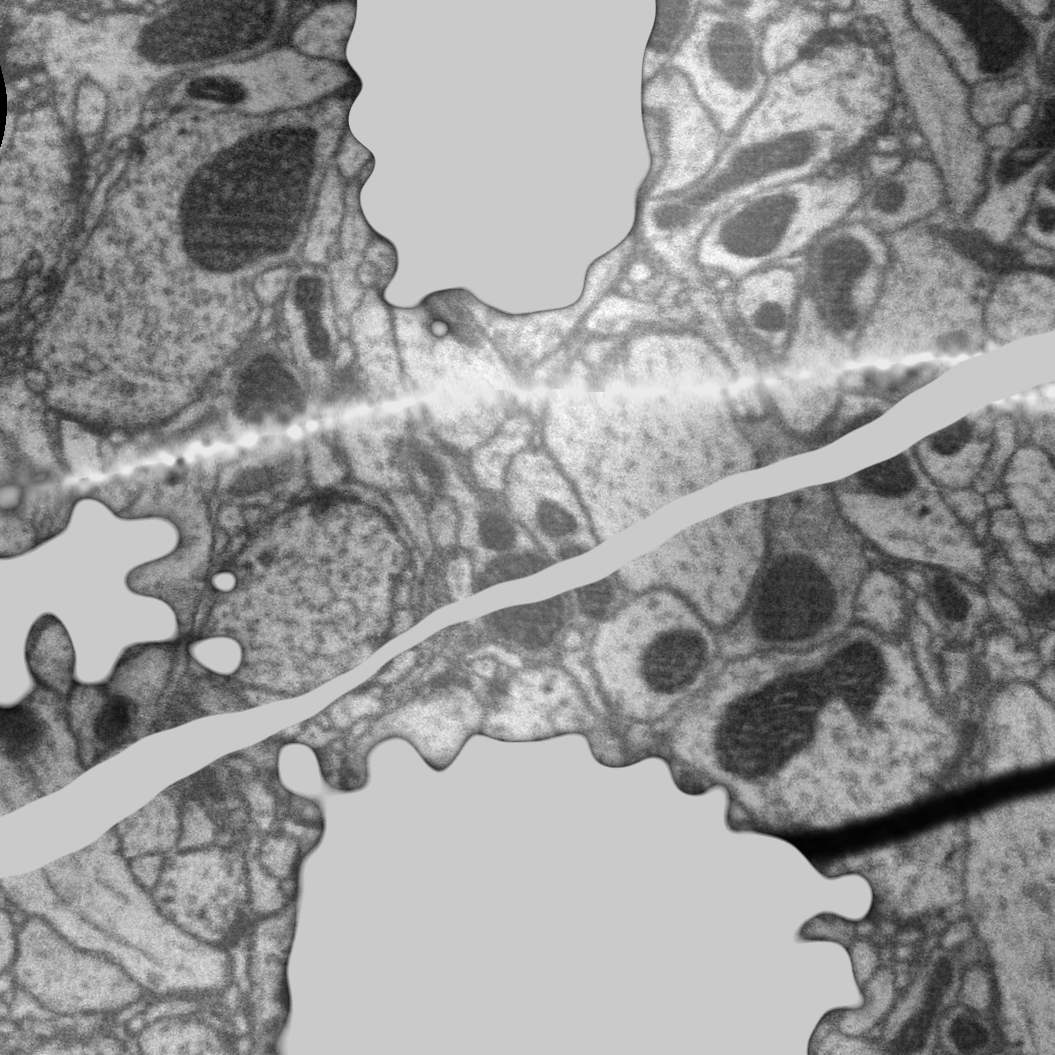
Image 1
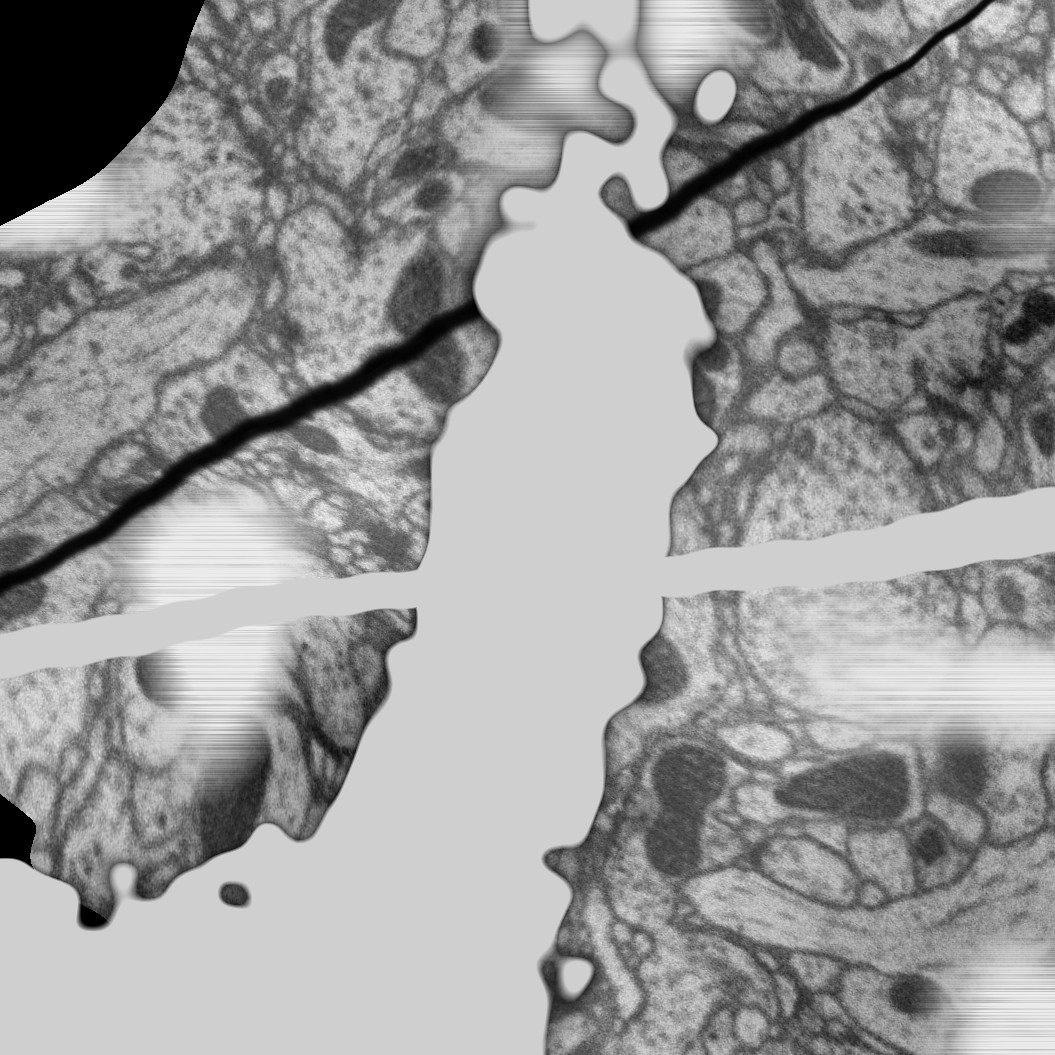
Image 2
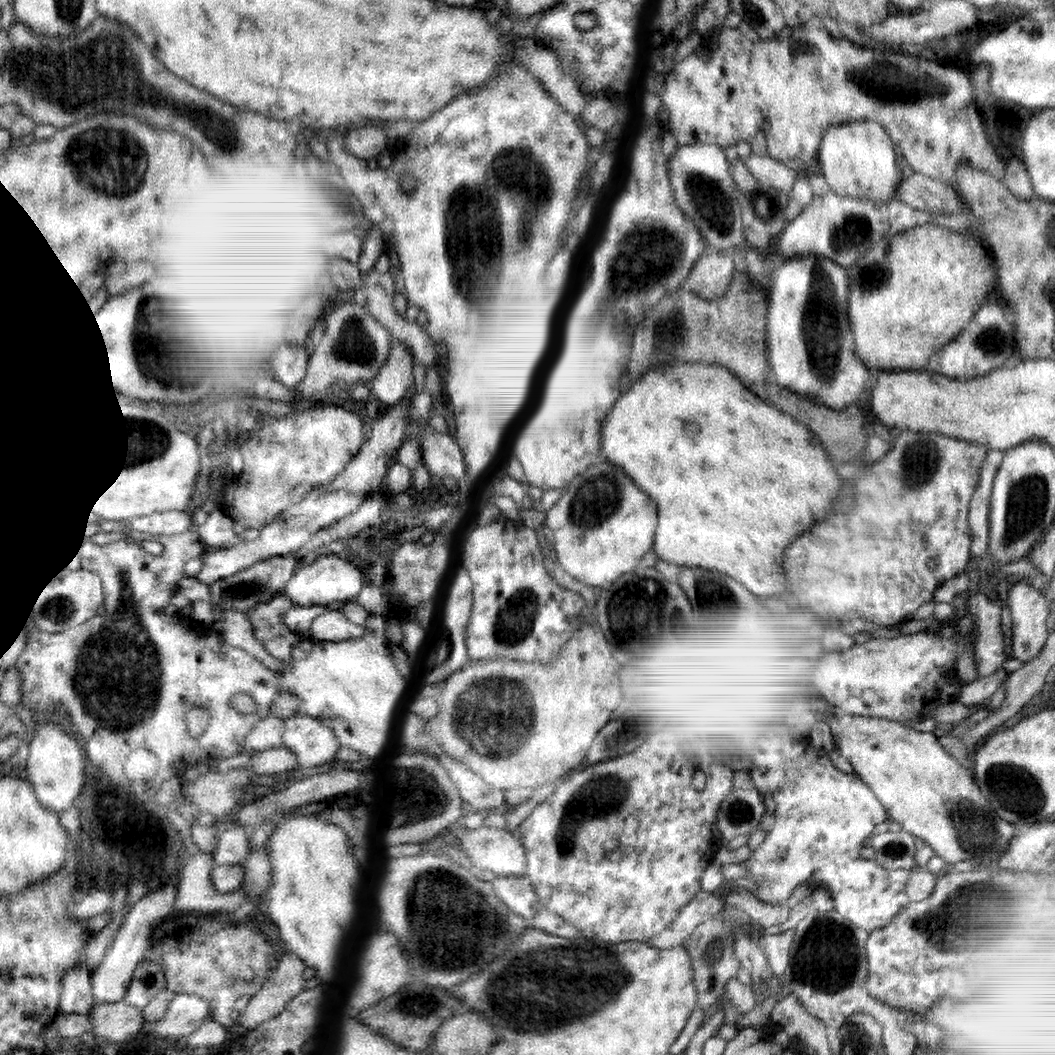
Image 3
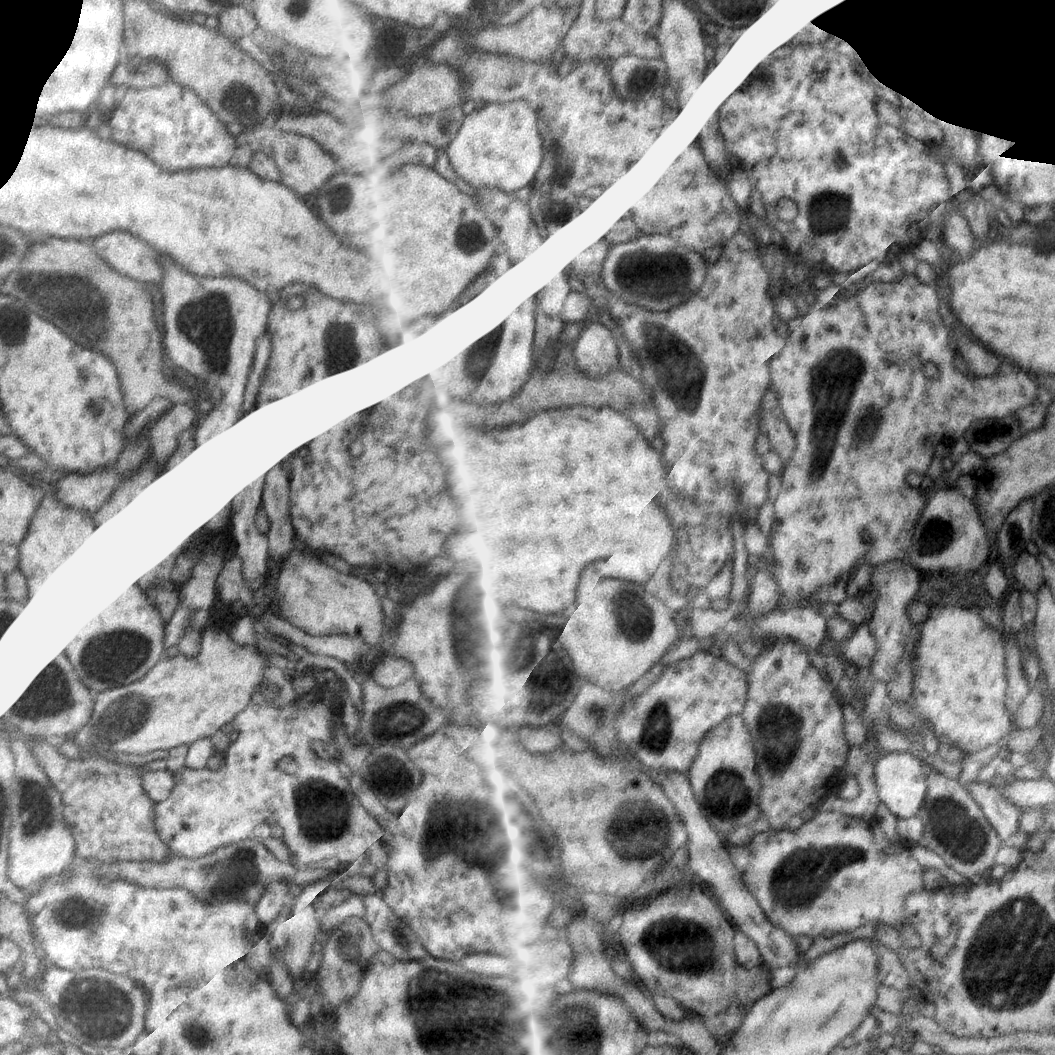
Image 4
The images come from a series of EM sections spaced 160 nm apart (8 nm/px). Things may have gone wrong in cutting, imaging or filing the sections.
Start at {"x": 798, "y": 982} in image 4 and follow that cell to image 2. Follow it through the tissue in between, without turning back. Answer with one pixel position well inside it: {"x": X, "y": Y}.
{"x": 983, "y": 937}

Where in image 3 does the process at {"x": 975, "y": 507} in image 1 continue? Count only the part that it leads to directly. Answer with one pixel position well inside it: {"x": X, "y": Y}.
{"x": 774, "y": 175}

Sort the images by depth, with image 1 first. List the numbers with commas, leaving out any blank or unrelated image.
1, 2, 3, 4

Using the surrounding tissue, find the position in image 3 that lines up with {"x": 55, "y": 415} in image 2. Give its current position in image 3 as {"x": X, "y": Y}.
{"x": 360, "y": 57}

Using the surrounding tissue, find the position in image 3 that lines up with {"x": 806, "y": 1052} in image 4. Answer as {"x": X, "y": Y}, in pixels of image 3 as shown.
{"x": 276, "y": 866}

